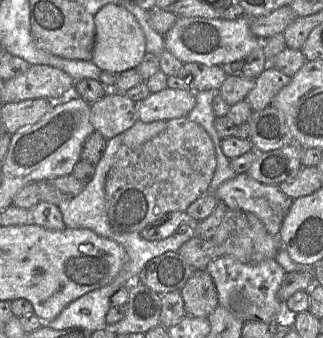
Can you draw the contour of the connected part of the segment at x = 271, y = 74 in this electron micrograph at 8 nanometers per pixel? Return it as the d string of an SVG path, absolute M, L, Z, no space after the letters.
M268 65L255 78L255 86L246 96L246 100L253 111L259 111L268 107L275 95L290 83L291 78L273 66Z

